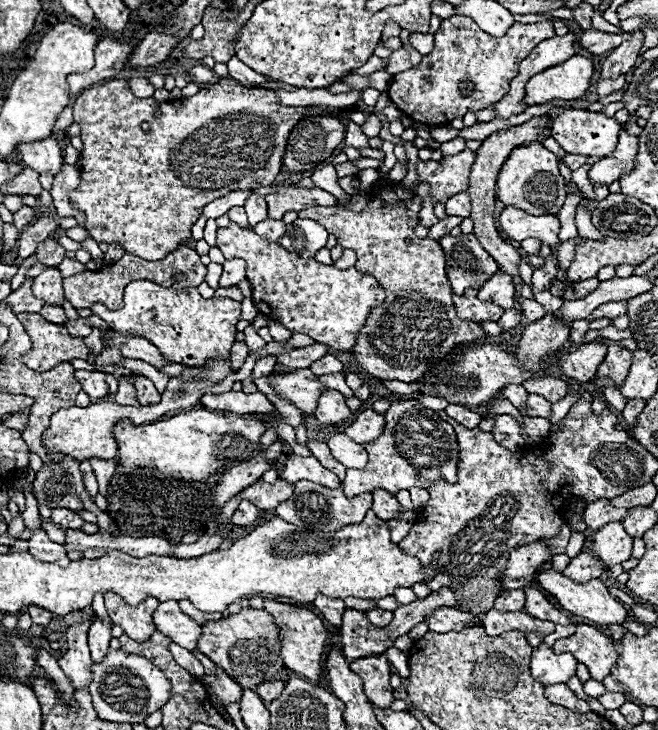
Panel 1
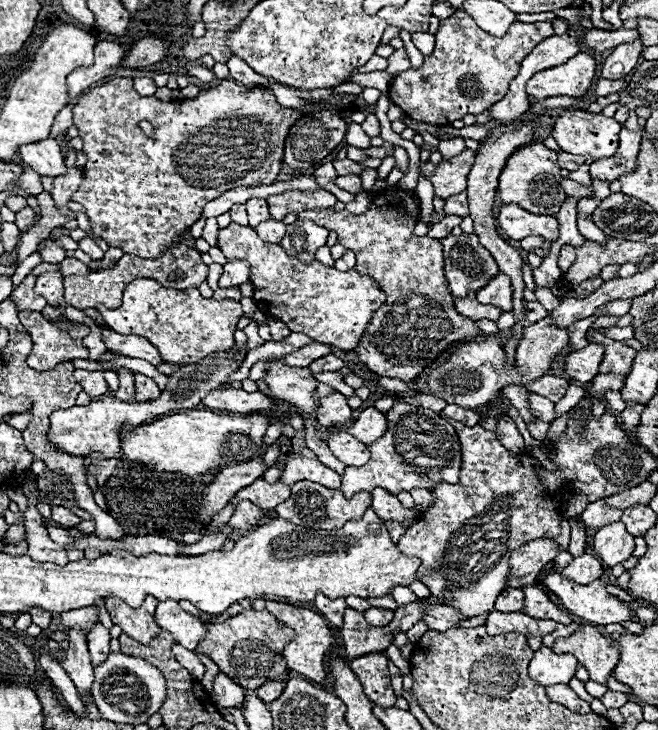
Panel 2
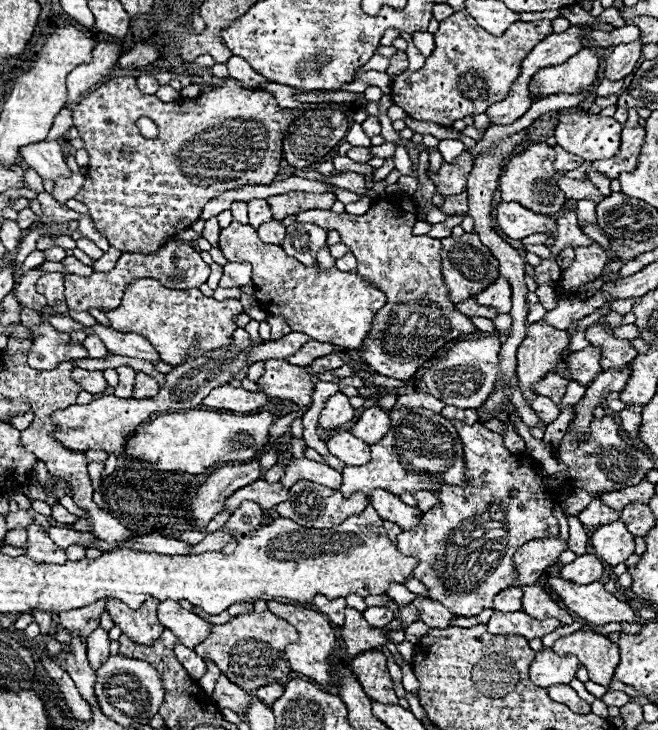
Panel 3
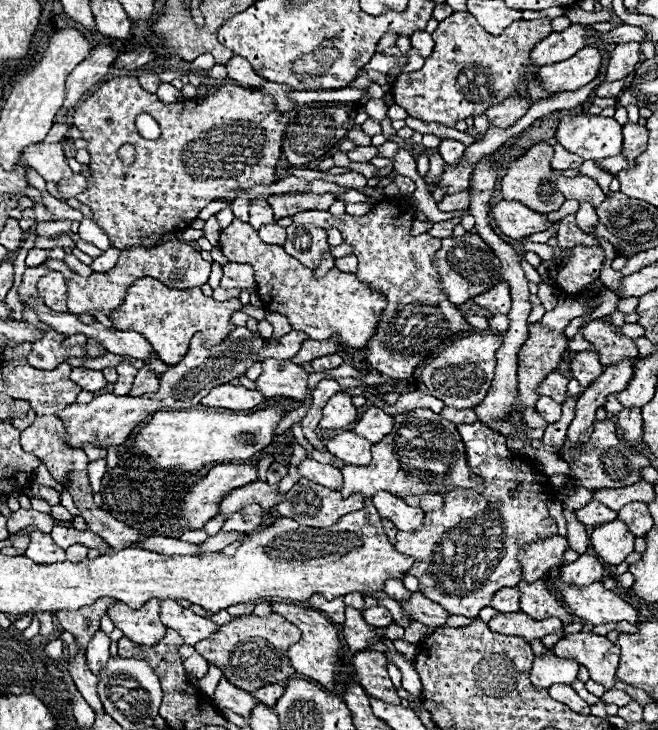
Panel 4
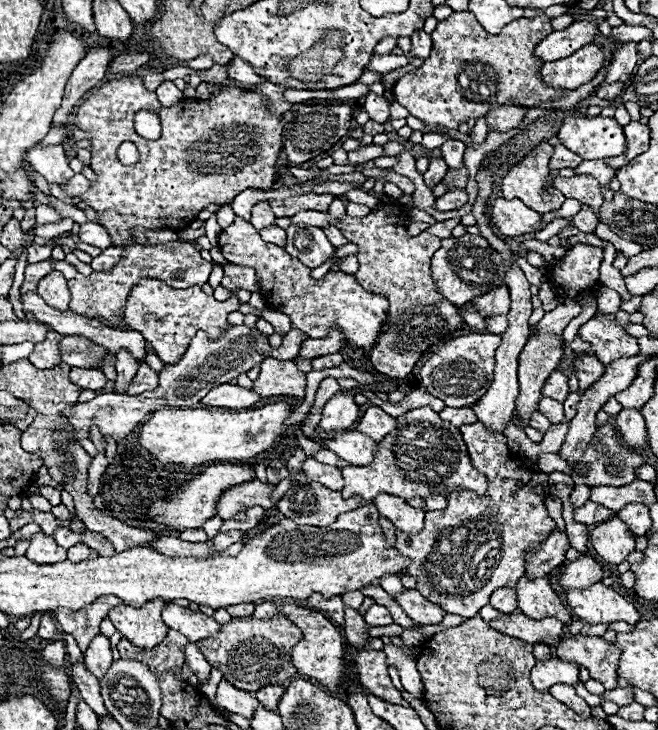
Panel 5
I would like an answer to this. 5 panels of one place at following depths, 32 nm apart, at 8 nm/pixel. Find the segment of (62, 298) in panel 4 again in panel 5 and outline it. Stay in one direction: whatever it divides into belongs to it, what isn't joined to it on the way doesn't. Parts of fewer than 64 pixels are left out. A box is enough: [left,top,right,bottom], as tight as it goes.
[36,272,70,310]

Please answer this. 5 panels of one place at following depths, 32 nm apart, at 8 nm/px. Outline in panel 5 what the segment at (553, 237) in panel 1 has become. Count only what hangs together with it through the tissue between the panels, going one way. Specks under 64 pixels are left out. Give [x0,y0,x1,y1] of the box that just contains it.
[490,198,540,236]

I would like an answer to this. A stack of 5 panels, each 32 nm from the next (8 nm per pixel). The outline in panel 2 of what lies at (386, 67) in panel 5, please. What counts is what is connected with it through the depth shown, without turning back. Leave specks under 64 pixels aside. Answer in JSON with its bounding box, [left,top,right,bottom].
[358,54,388,74]

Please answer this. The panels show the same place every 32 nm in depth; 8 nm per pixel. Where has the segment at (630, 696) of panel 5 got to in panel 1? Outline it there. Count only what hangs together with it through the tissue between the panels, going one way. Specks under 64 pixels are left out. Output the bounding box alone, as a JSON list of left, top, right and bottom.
[598,692,626,710]

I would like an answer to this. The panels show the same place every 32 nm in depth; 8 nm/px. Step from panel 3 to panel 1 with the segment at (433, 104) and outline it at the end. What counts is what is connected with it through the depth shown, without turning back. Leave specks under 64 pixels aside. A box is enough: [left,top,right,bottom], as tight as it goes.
[388,14,554,126]

